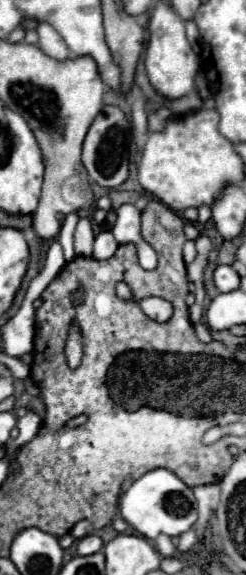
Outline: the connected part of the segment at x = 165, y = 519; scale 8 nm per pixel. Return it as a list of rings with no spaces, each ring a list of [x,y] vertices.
[[[157,468],[131,482],[131,486],[127,486],[123,494],[119,494],[117,512],[137,534],[155,540],[159,534],[181,536],[183,532],[187,532],[197,520],[197,502],[193,490],[177,476],[173,476],[173,472]]]

